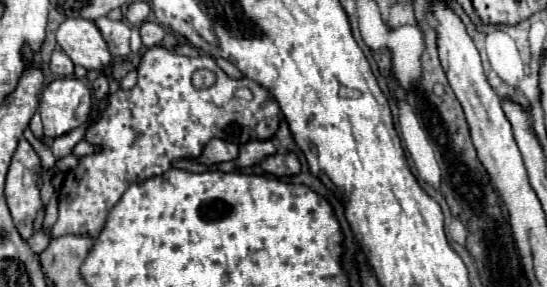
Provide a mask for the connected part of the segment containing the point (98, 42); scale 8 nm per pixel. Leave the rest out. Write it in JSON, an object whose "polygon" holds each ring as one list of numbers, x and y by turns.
{"polygon":[[67,18,57,30,57,42,63,52,87,70,103,70,111,64,107,42,95,22,85,18]]}

